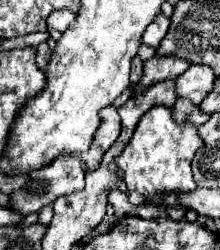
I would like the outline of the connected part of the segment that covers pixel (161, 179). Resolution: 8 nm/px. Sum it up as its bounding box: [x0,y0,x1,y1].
[116,105,204,203]

